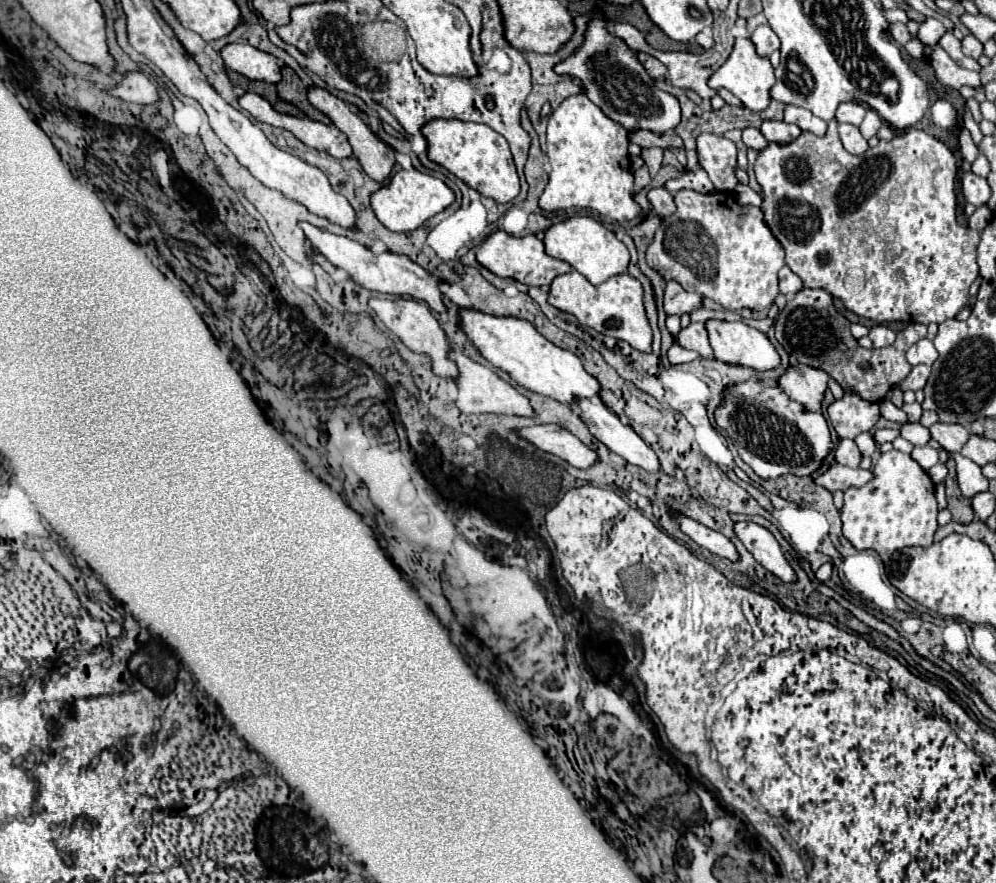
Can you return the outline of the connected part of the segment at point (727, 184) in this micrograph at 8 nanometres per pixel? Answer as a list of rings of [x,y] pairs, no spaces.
[[[701,133],[697,137],[699,165],[707,171],[717,191],[733,191],[737,177],[733,173],[737,165],[737,149],[731,139],[713,133]]]

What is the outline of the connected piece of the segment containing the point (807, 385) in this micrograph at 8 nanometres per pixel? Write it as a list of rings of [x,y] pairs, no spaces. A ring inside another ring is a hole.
[[[791,365],[781,377],[779,387],[797,403],[803,403],[807,411],[819,411],[821,409],[821,397],[827,389],[825,371],[809,367],[809,365]]]

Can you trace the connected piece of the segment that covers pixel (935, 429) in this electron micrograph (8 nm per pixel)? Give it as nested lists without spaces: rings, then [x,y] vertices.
[[[935,423],[929,431],[931,439],[935,439],[949,453],[961,451],[961,447],[969,439],[969,431],[959,423]]]

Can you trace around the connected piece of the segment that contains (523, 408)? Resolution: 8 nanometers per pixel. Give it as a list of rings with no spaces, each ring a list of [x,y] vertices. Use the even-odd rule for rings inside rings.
[[[455,347],[451,349],[449,355],[459,367],[459,377],[455,381],[459,395],[457,395],[455,403],[463,413],[495,413],[495,415],[517,415],[517,417],[533,417],[535,415],[529,399],[525,395],[521,395],[519,391],[515,391],[515,387],[511,387],[507,381],[503,381],[495,371],[471,361]]]

